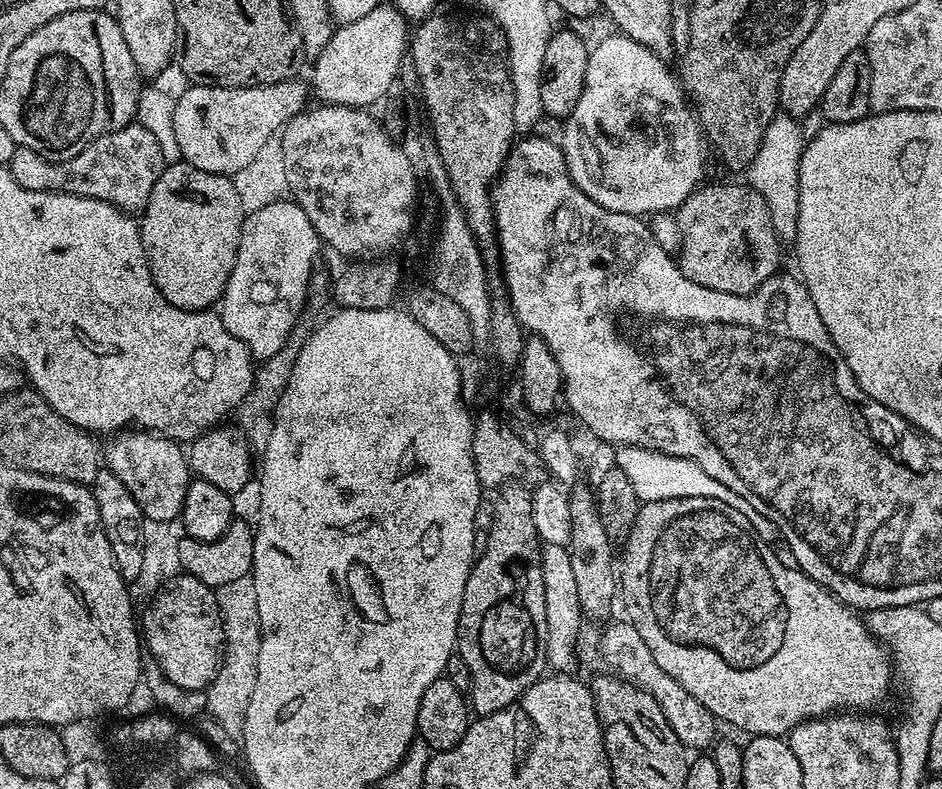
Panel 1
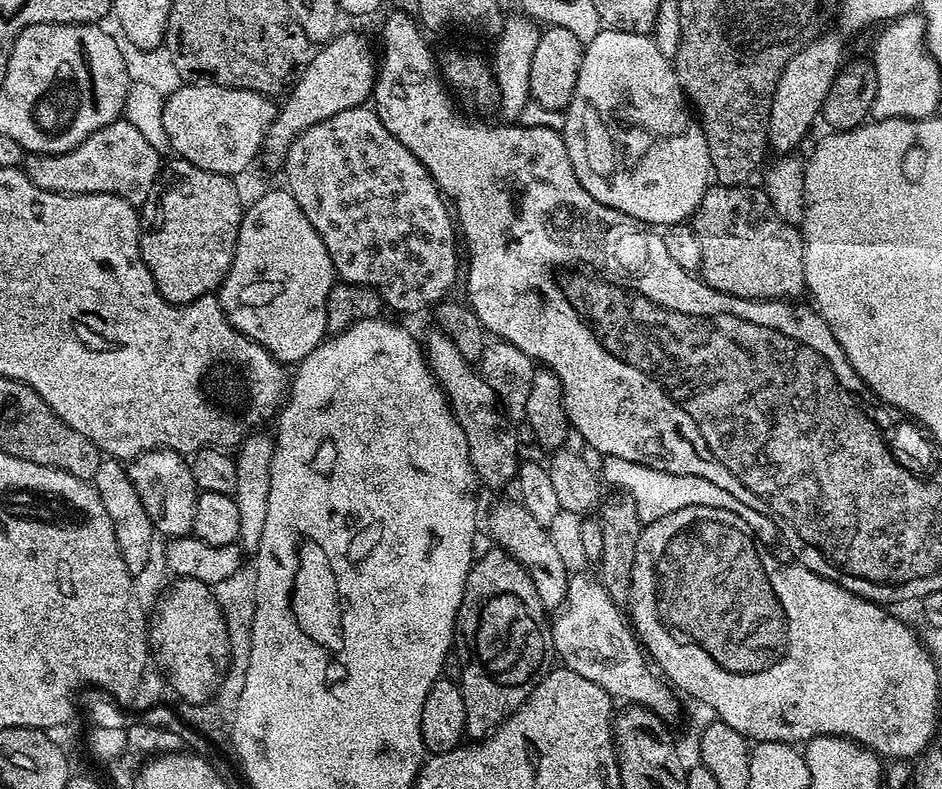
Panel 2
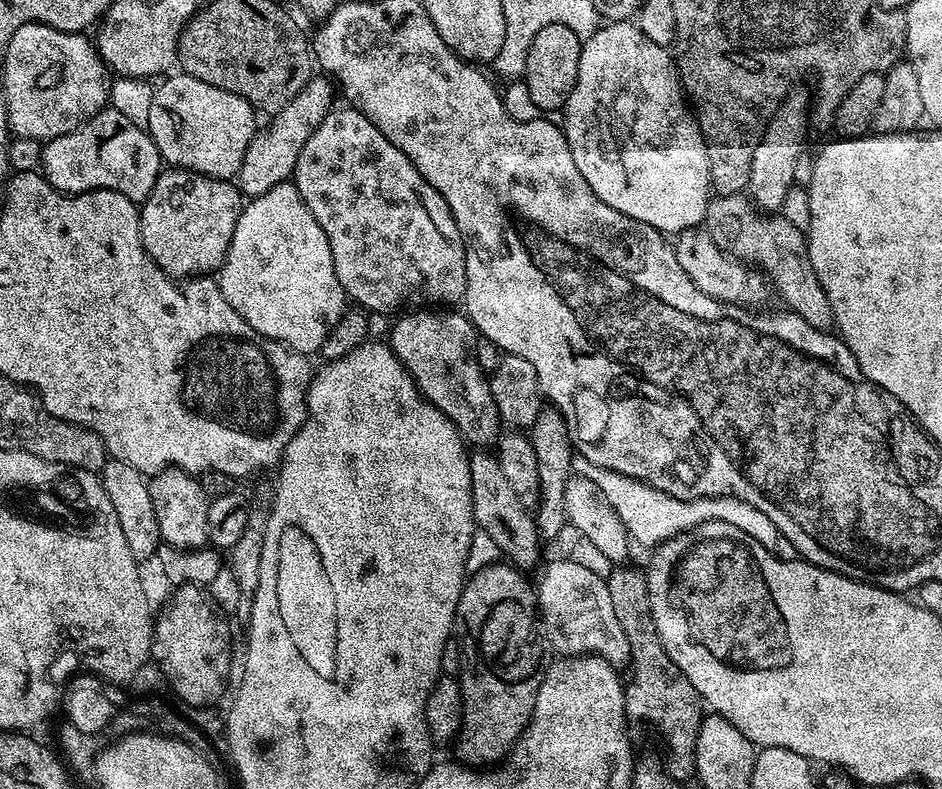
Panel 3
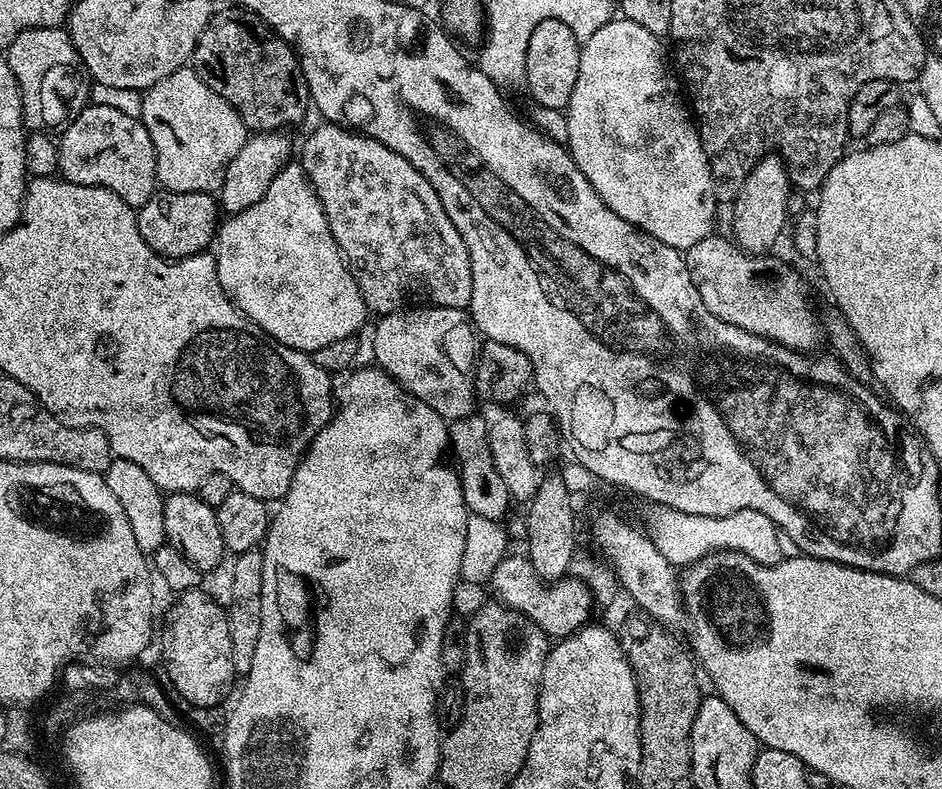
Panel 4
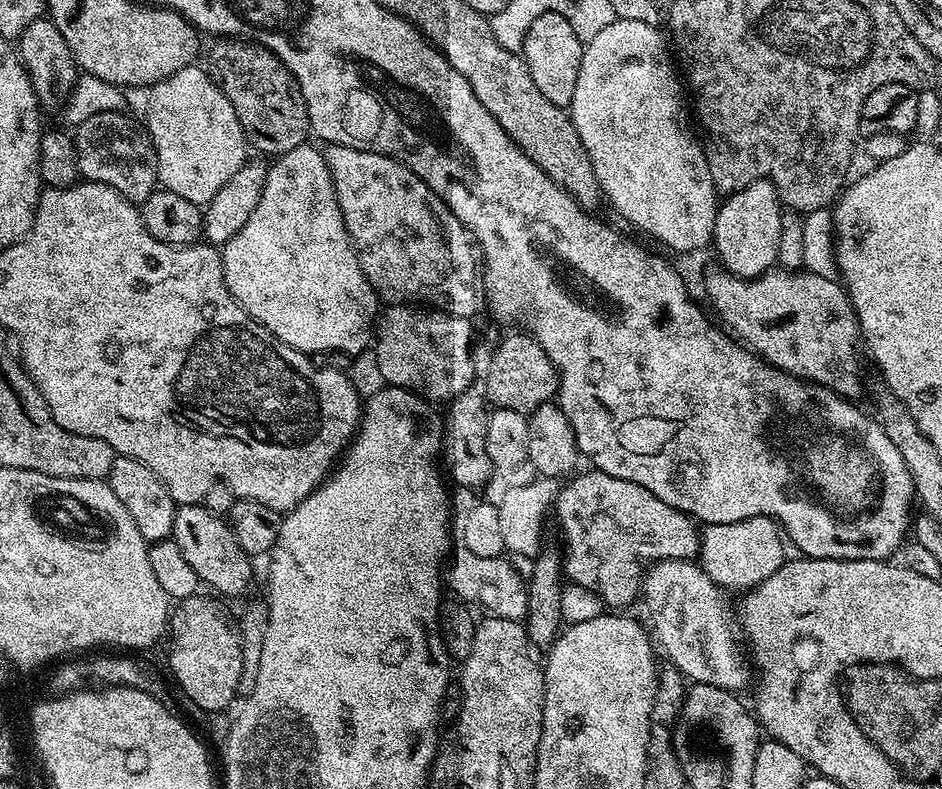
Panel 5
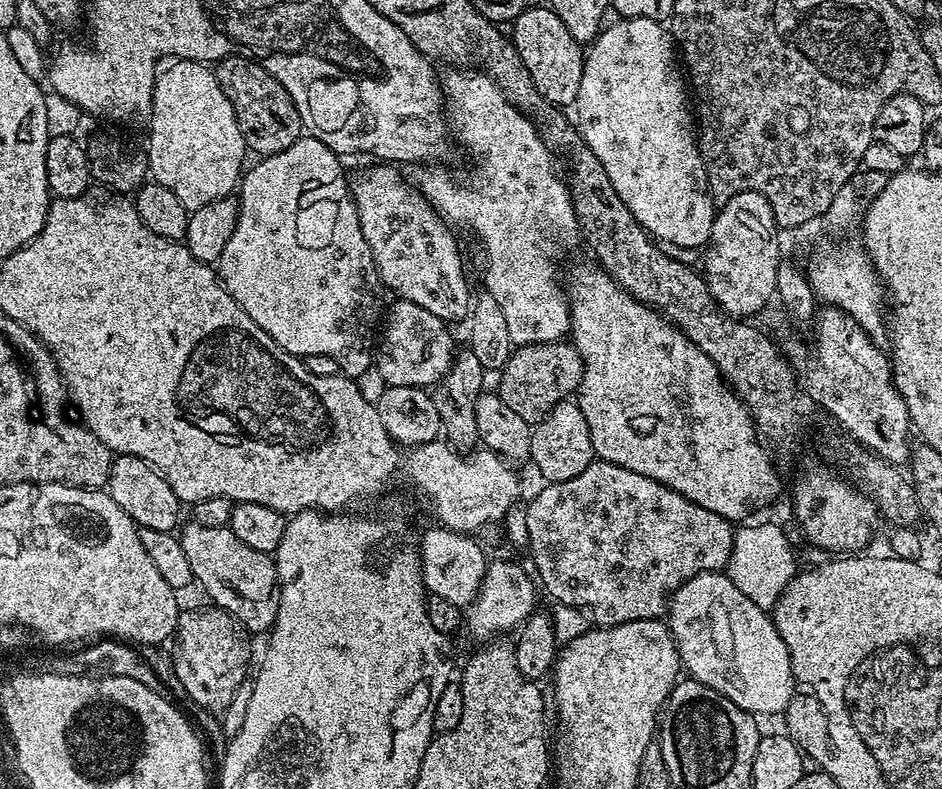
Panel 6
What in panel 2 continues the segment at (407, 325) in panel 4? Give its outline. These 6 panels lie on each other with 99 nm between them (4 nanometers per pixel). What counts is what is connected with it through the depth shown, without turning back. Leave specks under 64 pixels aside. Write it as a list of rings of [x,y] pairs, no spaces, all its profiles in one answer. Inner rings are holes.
[[[432,330],[427,340],[424,340],[424,349],[428,367],[466,435],[471,466],[477,479],[490,488],[504,487],[517,477],[520,465],[518,438],[512,431],[511,421],[500,409],[498,400],[485,379],[462,358],[454,342],[444,332]]]

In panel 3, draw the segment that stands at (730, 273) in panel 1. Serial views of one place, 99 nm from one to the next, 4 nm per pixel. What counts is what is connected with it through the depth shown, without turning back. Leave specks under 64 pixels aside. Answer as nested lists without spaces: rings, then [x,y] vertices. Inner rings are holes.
[[[743,195],[716,196],[708,201],[703,227],[723,252],[763,272],[787,311],[798,314],[798,318],[810,322],[810,326],[818,330],[829,331],[834,324],[832,307],[814,274],[805,233],[798,226],[790,226],[779,214],[760,218],[764,220],[756,220],[755,215],[752,201]]]

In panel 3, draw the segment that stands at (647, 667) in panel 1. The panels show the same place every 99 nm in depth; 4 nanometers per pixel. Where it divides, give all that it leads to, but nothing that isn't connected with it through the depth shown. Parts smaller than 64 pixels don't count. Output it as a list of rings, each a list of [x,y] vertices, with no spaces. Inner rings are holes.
[[[570,558],[552,560],[543,565],[540,588],[535,589],[539,615],[550,643],[561,657],[591,654],[601,656],[613,666],[627,665],[630,661],[630,642],[618,626],[618,617],[610,603],[610,590],[605,577],[593,574]]]

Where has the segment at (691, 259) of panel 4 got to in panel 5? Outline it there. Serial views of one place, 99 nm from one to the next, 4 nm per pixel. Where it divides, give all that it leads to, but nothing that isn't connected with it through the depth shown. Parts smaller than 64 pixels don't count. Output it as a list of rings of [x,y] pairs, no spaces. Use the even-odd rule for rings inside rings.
[[[716,266],[704,280],[708,300],[716,307],[717,314],[729,324],[727,327],[751,351],[759,354],[769,364],[800,380],[809,380],[811,384],[826,386],[839,396],[863,397],[866,392],[866,376],[860,373],[860,348],[862,352],[860,323],[856,311],[852,309],[852,299],[848,297],[843,283],[822,278],[807,270],[792,273],[780,267],[773,266],[753,280],[744,280],[732,272],[727,272],[722,266]]]

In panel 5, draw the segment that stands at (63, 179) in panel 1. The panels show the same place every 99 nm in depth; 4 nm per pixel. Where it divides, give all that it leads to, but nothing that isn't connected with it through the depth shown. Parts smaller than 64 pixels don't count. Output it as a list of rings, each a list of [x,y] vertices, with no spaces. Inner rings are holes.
[[[107,112],[106,114],[94,114],[94,118],[86,118],[86,122],[75,125],[74,139],[76,141],[76,153],[78,154],[78,170],[85,181],[93,184],[105,184],[118,194],[122,194],[133,204],[139,206],[144,203],[150,194],[157,191],[156,179],[156,151],[152,145],[152,139],[147,131],[140,128],[124,112]]]

